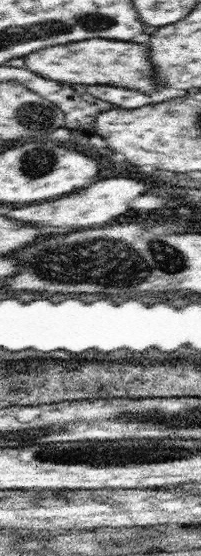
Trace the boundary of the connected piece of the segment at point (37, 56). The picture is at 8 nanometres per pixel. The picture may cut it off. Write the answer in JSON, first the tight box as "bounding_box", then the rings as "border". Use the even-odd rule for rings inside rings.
{"bounding_box":[22,38,162,95],"border":[[[92,38],[64,45],[54,45],[38,49],[23,57],[22,66],[44,77],[62,83],[84,83],[87,85],[120,85],[150,95],[162,87],[152,79],[150,49],[143,40],[120,41]]]}

